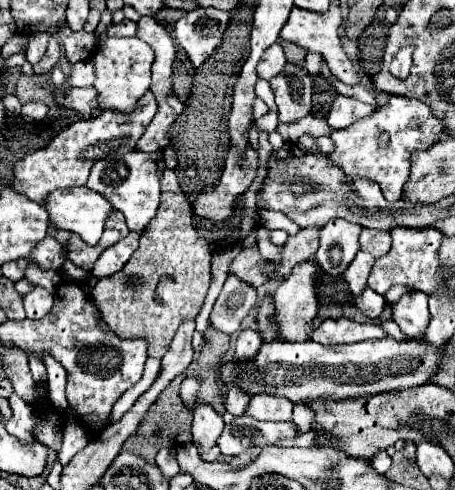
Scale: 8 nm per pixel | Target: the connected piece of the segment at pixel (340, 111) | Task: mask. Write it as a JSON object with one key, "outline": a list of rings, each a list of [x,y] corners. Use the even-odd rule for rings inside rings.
{"outline":[[[338,95],[332,103],[330,113],[328,113],[328,125],[332,129],[344,129],[344,127],[352,125],[354,121],[366,119],[374,111],[376,111],[376,105],[366,105],[354,97]]]}

